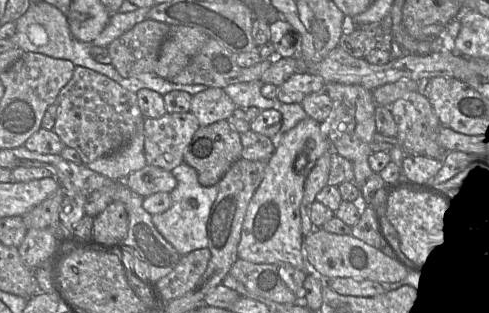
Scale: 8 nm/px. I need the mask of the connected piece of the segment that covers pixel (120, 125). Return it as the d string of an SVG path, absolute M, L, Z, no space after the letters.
M75 66L71 80L61 89L58 98L53 131L66 146L79 153L84 165L123 148L135 131L141 130L141 123L145 120L135 93L85 67Z

